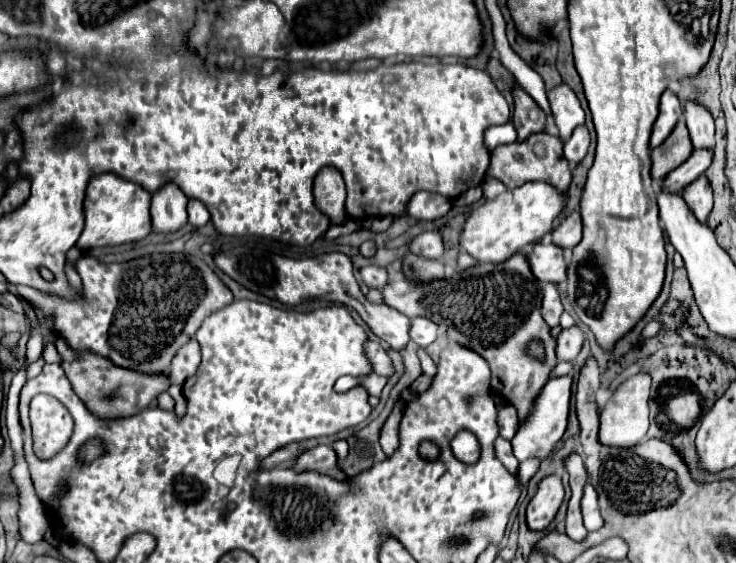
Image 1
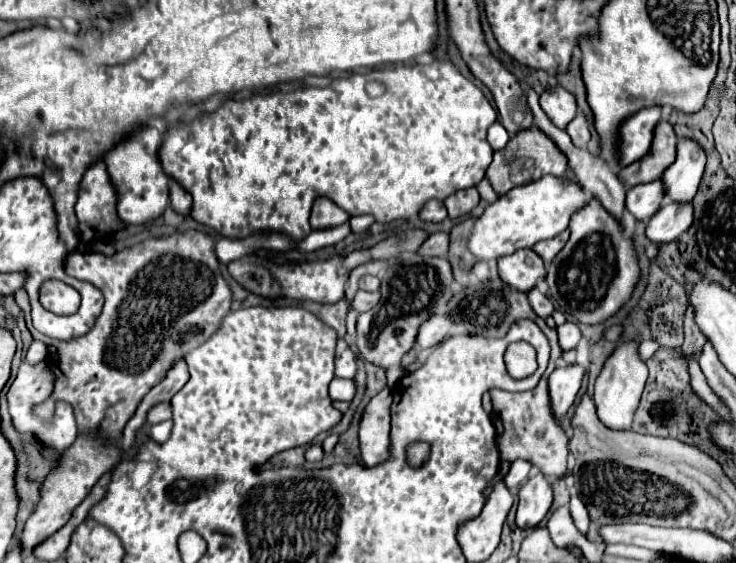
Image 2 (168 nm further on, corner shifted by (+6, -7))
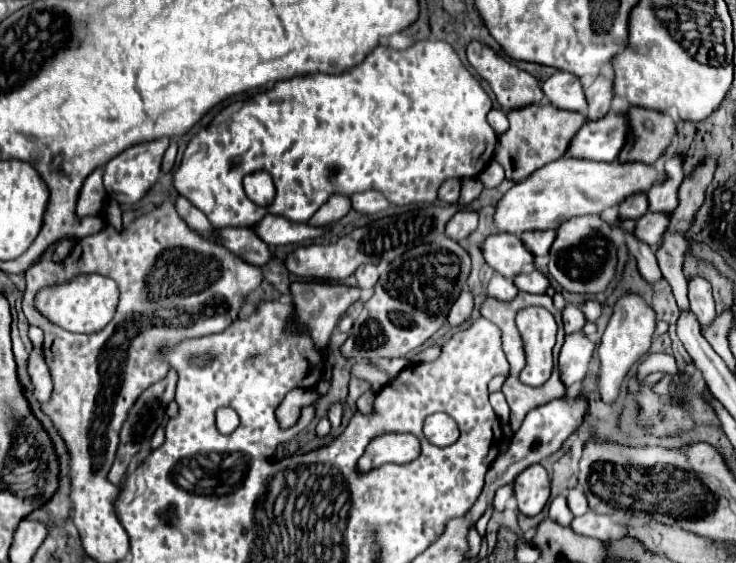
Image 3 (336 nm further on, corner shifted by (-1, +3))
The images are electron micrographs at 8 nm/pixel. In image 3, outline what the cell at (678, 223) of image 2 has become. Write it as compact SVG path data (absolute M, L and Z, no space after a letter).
M646 213L644 217L640 217L636 221L636 229L634 229L634 237L638 237L640 241L644 241L646 245L654 247L662 241L662 235L664 235L664 229L666 225L670 223L670 217L668 215L662 215L662 213Z

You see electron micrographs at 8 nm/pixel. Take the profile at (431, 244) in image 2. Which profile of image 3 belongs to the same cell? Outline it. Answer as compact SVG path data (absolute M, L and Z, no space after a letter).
M458 211L446 225L446 235L454 241L464 241L470 233L474 233L478 227L478 213L476 211Z

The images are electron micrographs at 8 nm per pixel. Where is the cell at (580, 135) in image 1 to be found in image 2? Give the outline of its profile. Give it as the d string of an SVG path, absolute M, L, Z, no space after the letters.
M577 113L577 117L573 119L573 123L567 127L567 133L573 141L575 147L579 149L585 149L589 139L591 139L591 133L589 133L589 127L587 127L587 119L583 117L583 113Z

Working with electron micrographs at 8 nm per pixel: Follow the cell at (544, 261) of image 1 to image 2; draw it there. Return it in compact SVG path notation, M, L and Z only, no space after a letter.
M519 249L513 255L499 259L499 275L509 287L527 293L539 279L545 279L547 271L543 259L539 259L533 249Z

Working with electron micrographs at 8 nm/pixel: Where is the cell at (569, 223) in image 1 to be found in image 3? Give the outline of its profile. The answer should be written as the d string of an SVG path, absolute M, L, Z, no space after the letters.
M548 229L548 231L534 231L534 233L522 233L520 239L526 245L526 249L530 249L530 253L534 253L534 257L540 255L548 255L550 245L554 241L556 231Z

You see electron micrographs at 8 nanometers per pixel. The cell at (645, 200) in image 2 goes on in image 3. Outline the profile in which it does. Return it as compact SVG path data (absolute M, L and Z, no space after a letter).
M638 193L628 197L624 203L618 207L618 217L620 219L640 219L648 211L648 199L646 193Z

